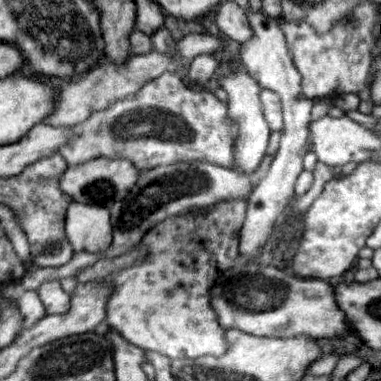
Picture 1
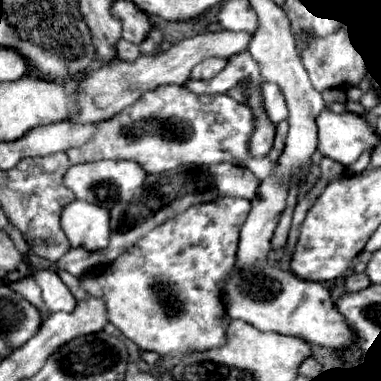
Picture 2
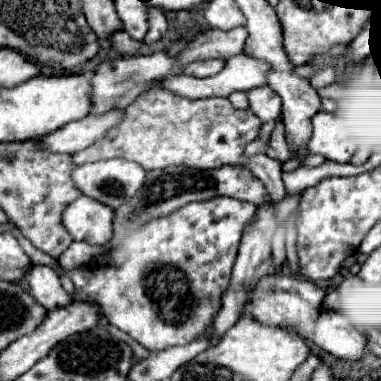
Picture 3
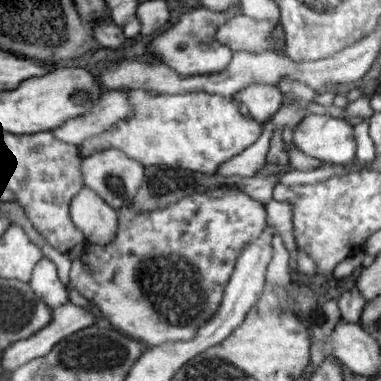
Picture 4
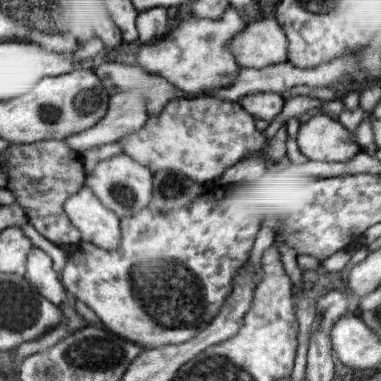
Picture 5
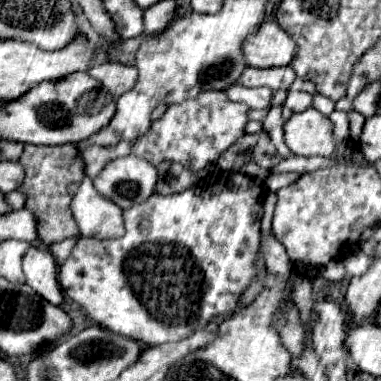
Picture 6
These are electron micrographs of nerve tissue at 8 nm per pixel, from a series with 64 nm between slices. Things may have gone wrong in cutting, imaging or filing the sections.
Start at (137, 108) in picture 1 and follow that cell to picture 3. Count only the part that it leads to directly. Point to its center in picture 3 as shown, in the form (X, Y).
(161, 130)

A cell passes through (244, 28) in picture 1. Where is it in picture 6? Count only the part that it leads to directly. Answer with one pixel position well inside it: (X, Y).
(208, 0)

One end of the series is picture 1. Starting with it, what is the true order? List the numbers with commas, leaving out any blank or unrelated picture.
1, 2, 3, 4, 5, 6

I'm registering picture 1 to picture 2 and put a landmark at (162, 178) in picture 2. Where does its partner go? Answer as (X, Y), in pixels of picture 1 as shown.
(159, 175)

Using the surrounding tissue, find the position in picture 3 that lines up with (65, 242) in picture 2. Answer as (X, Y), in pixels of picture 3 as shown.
(65, 240)

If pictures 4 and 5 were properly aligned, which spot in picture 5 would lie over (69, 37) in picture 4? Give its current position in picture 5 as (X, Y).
(79, 34)

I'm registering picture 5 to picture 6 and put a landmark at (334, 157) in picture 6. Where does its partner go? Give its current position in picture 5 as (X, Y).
(343, 160)

